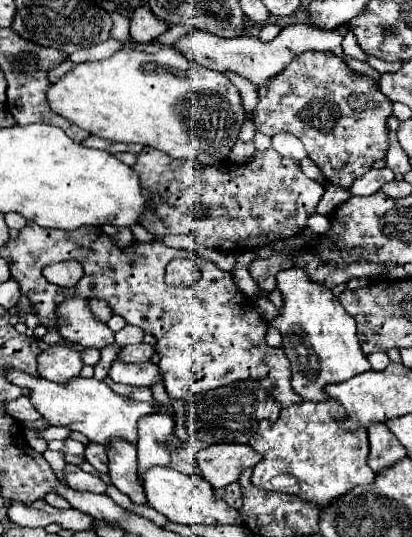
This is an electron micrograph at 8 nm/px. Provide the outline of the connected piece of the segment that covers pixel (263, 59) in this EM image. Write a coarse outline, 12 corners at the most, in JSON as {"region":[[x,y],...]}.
{"region":[[289,25],[271,43],[205,31],[175,49],[197,65],[255,85],[307,51],[343,55],[349,31]]}

